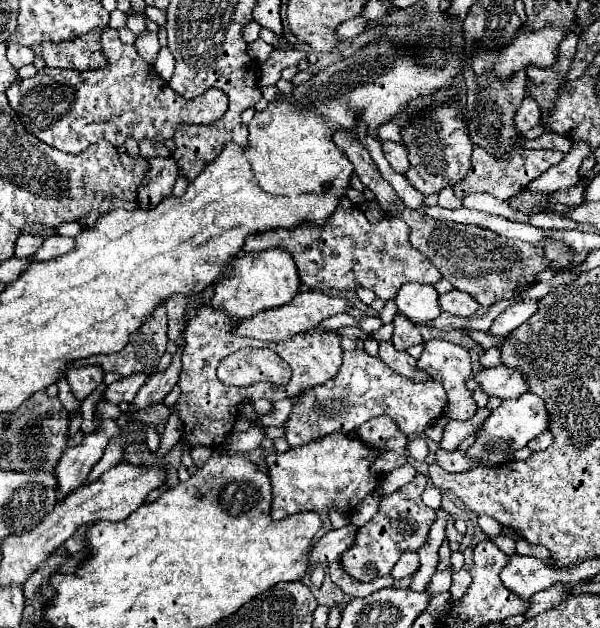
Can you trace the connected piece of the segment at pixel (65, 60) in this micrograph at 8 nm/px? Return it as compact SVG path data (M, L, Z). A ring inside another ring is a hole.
M91 29L73 41L45 41L39 45L31 45L33 53L45 61L47 67L61 69L77 69L77 71L93 71L107 65L107 57L101 47L101 31Z

